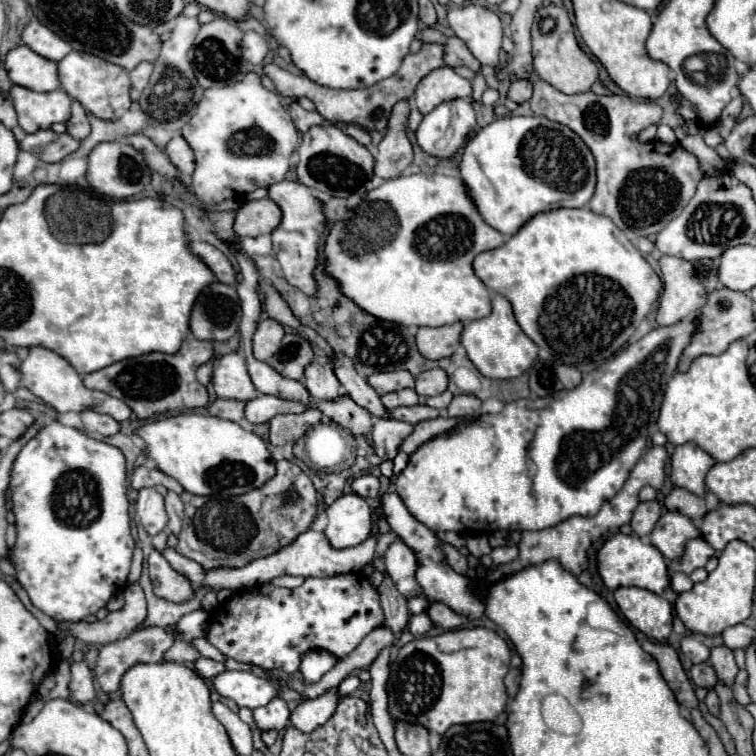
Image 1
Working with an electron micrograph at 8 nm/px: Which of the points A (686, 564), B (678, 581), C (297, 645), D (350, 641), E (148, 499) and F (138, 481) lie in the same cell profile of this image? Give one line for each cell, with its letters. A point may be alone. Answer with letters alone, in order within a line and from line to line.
A
B
C D
E
F

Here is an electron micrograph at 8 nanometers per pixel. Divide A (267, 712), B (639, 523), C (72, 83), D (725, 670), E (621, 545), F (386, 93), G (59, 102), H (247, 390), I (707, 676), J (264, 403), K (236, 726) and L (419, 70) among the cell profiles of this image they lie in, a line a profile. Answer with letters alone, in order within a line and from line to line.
A
B
C
D
E
F L
G
H
I
J
K

